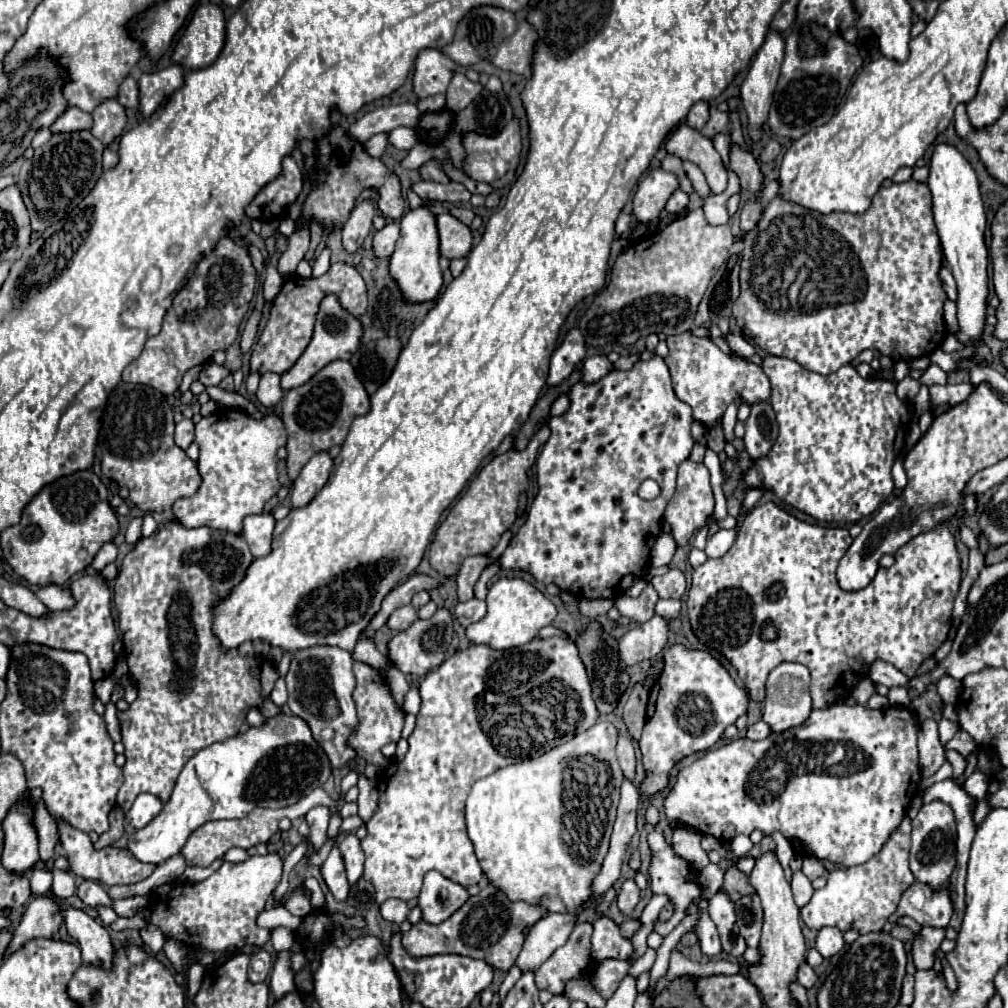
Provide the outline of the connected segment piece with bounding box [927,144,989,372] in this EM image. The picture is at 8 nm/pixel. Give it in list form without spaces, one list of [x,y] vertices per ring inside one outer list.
[[[937,144],[931,156],[931,172],[929,172],[929,190],[933,194],[933,214],[935,226],[941,238],[941,246],[945,252],[945,262],[949,264],[959,298],[957,298],[957,318],[959,318],[959,332],[957,338],[967,346],[961,352],[953,354],[931,354],[931,362],[943,368],[945,372],[955,370],[959,358],[971,358],[975,352],[977,338],[983,332],[985,324],[985,298],[988,297],[988,248],[983,240],[985,232],[985,212],[979,194],[977,174],[971,164],[963,158],[963,154],[951,144]]]

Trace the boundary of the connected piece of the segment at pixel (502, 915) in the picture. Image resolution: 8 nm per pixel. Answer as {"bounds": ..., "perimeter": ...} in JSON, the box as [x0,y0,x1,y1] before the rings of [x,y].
{"bounds":[403,884,545,972],"perimeter":[[[485,884],[485,888],[477,896],[471,896],[445,922],[433,926],[421,920],[415,926],[411,926],[411,930],[403,934],[403,946],[411,956],[417,958],[433,956],[433,954],[461,954],[461,956],[485,960],[489,962],[489,966],[493,966],[493,970],[507,972],[517,960],[517,954],[521,952],[523,946],[521,930],[529,924],[533,926],[543,914],[545,910],[541,906],[531,906],[527,902],[511,904],[501,890],[497,890],[491,884]]]}

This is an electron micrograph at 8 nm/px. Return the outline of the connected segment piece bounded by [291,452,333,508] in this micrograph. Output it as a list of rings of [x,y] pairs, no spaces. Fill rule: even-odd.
[[[317,452],[299,472],[291,488],[291,502],[295,508],[309,504],[309,500],[325,486],[329,480],[329,472],[333,466],[333,458],[329,452]]]

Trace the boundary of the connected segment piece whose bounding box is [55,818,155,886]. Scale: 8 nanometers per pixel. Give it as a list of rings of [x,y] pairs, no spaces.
[[[55,818],[57,826],[59,826],[59,842],[63,846],[63,850],[67,852],[69,860],[71,860],[71,872],[85,878],[85,880],[97,880],[105,886],[115,886],[115,884],[131,884],[131,882],[139,882],[143,878],[147,878],[153,872],[153,864],[143,864],[139,860],[135,860],[125,848],[117,850],[117,848],[103,848],[103,850],[95,850],[89,836],[73,826],[69,826],[69,822],[65,822],[63,818]]]

